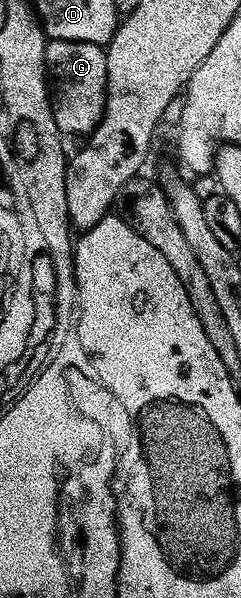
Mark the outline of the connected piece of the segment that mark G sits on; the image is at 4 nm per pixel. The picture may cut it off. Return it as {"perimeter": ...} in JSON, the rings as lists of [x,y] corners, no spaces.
{"perimeter":[[[48,40],[47,68],[57,75],[55,122],[65,135],[89,135],[102,121],[107,107],[108,67],[106,50],[97,44],[79,40]]]}

